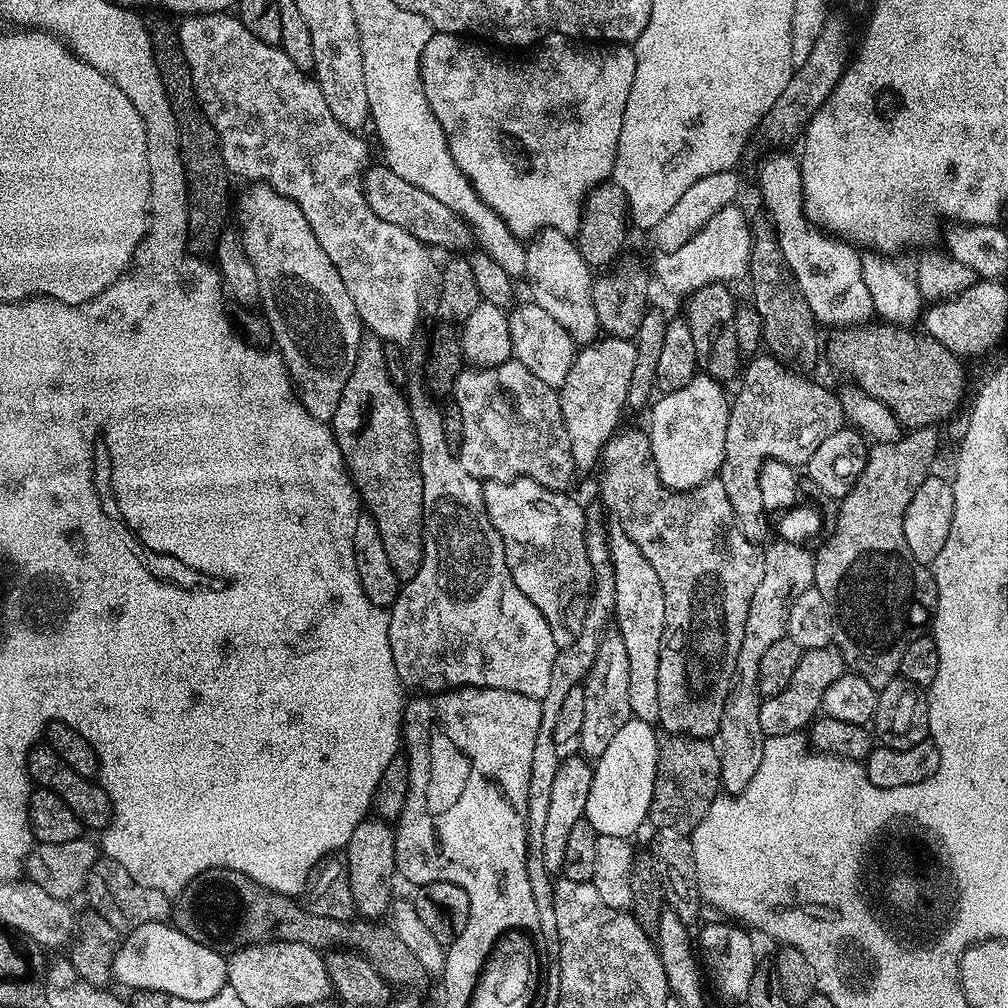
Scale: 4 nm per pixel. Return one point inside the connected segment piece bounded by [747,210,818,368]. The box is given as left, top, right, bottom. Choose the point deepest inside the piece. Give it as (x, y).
(788, 330)

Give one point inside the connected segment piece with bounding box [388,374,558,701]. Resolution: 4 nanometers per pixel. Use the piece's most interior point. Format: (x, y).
(460, 622)

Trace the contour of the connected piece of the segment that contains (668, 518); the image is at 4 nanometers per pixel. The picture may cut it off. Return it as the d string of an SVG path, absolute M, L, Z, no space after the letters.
M634 428L624 431L617 431L604 443L598 461L600 496L604 499L603 507L616 515L615 523L646 554L646 562L654 566L654 574L662 582L666 622L658 658L658 724L665 728L665 733L674 736L712 738L719 733L722 706L726 706L728 691L736 679L738 650L742 650L750 598L754 598L754 590L762 582L764 553L738 530L734 506L730 506L720 479L707 480L688 492L672 492L658 478L647 431L638 432Z

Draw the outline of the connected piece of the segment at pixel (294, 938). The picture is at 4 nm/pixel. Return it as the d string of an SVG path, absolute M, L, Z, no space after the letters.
M211 868L202 874L195 876L182 891L176 893L172 906L171 923L177 930L185 932L194 942L202 943L214 951L231 954L240 948L251 944L269 944L270 942L302 942L306 946L317 950L351 950L365 956L378 970L378 974L388 982L389 985L405 984L405 989L412 990L415 984L426 980L426 973L422 968L422 962L414 958L414 954L402 943L402 938L393 932L391 927L380 922L369 922L363 918L350 920L334 920L322 918L318 914L308 911L303 903L297 902L293 897L283 896L242 874L238 870L229 868Z

